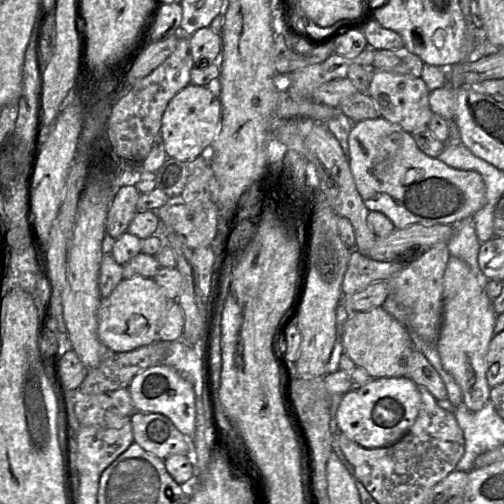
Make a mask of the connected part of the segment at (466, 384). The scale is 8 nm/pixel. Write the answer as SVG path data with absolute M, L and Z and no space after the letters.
M450 256L443 275L442 324L436 347L443 368L459 385L462 401L471 411L479 411L489 400L491 387L486 379L486 354L494 336L496 313L470 270L460 258Z

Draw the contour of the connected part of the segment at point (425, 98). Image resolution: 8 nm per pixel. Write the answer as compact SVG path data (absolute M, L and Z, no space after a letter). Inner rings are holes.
M372 71L367 94L375 101L380 117L399 125L404 131L412 134L415 130L428 127L433 114L429 106L429 93L430 91L420 77L387 71Z

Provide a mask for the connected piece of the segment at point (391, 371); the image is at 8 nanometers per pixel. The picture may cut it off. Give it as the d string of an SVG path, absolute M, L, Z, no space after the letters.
M381 306L366 311L350 313L342 332L343 351L355 363L373 378L406 376L406 361L411 334L403 323L399 322Z

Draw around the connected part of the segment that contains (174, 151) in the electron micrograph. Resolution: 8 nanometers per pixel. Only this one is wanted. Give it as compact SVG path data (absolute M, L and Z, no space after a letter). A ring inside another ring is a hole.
M188 84L168 103L162 119L160 137L168 158L192 161L212 144L222 124L222 106L219 97L207 86Z

